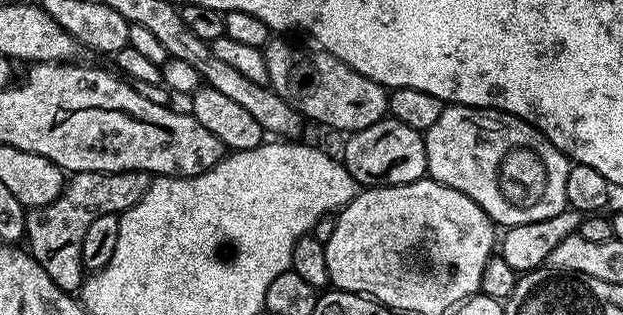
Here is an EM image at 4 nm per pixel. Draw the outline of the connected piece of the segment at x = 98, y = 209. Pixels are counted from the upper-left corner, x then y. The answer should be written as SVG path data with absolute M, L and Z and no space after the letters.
M143 170L72 173L66 179L64 188L57 196L57 200L27 210L25 242L29 247L29 253L32 258L37 260L37 264L41 264L41 268L45 268L45 272L49 272L49 280L53 280L53 284L57 284L57 288L75 292L82 287L85 281L85 269L82 262L82 240L85 237L85 232L89 229L89 224L93 224L98 217L106 214L120 215L133 204L137 204L141 200L141 196L145 196L145 192L151 187L152 181L152 175L146 174Z

